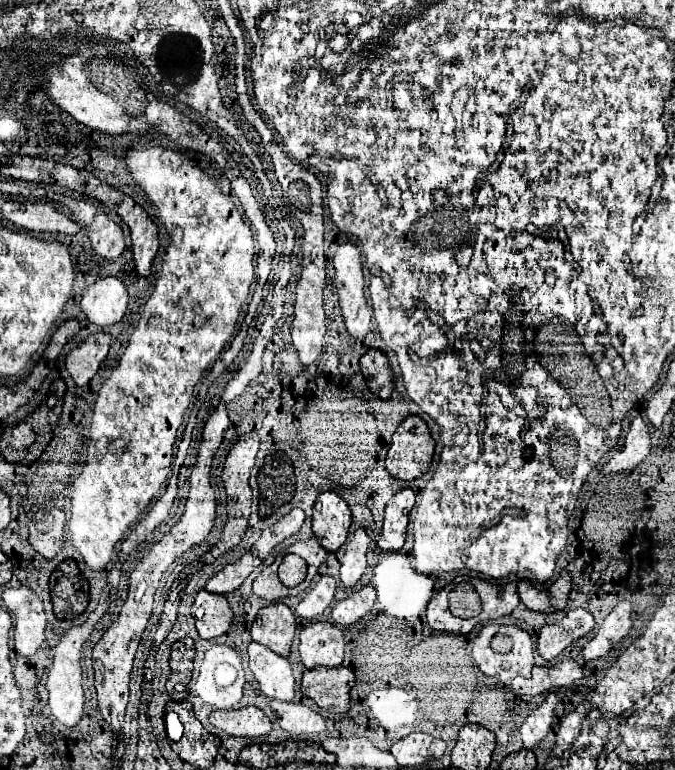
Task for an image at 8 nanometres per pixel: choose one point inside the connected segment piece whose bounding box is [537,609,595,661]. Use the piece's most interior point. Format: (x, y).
(554, 638)

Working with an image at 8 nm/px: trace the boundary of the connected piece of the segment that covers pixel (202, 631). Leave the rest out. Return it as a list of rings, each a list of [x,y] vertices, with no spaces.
[[[205,589],[197,593],[191,613],[195,617],[197,631],[203,639],[221,637],[229,629],[233,619],[233,613],[225,595],[215,595]]]

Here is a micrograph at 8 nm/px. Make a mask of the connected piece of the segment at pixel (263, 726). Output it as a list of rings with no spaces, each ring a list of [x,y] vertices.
[[[257,707],[211,713],[211,725],[231,737],[263,737],[271,731],[271,721]]]

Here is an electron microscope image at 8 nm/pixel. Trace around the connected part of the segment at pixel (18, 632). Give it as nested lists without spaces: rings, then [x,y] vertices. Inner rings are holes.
[[[5,589],[3,601],[15,621],[15,649],[23,657],[33,657],[45,641],[47,617],[43,601],[31,589]]]

